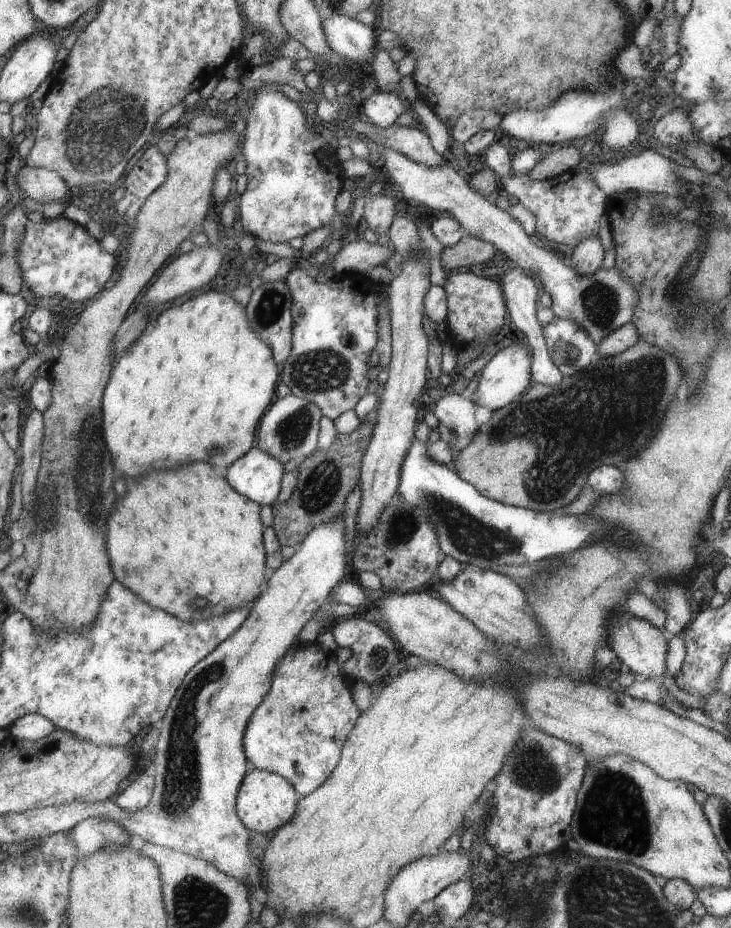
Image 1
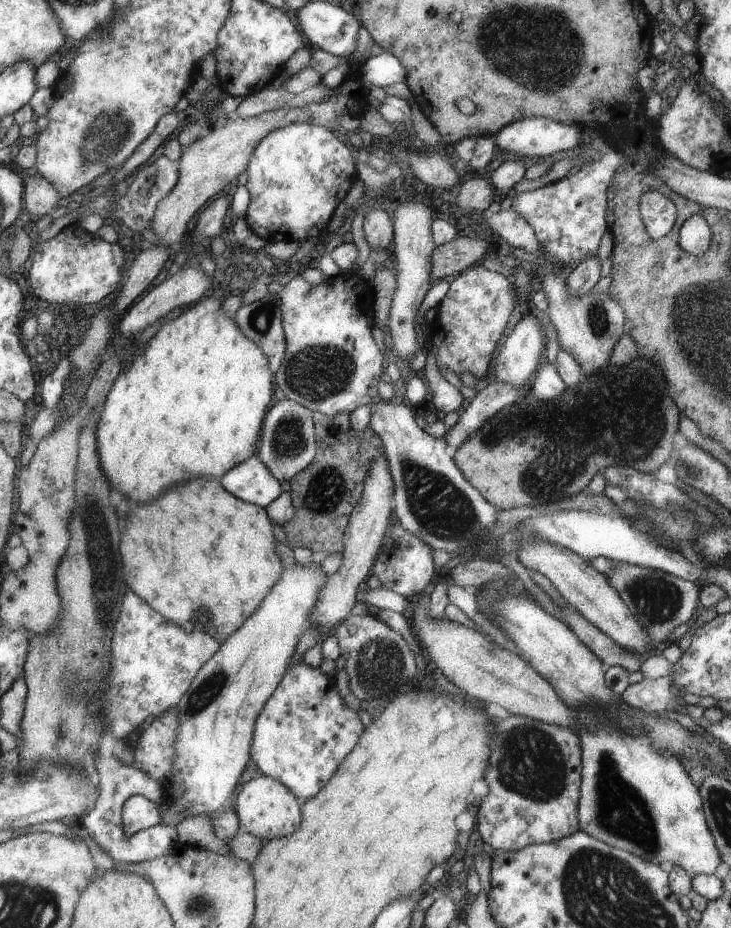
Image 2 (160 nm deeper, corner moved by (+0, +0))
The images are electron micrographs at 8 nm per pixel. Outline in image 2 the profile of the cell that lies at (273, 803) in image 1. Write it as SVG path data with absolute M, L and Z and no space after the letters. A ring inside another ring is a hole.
M265 774L247 781L236 796L241 833L251 833L268 841L288 837L301 828L303 800L286 784Z

